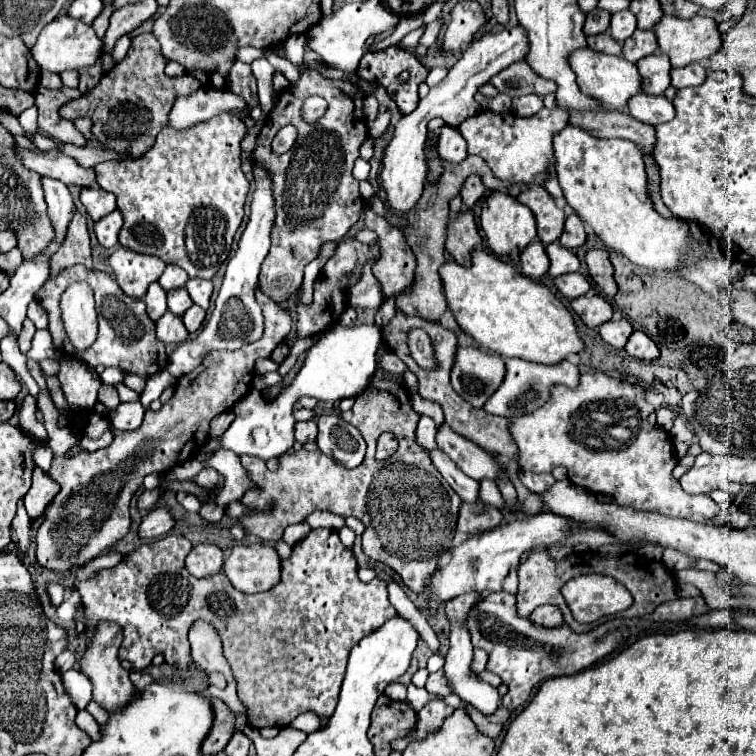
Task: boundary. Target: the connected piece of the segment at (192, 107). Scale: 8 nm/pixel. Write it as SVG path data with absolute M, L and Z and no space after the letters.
M198 89L190 97L178 97L172 111L170 111L170 127L174 129L186 129L194 123L206 121L222 111L228 113L244 113L244 123L248 129L254 127L254 121L250 119L248 103L232 93L232 91L218 91L218 89Z

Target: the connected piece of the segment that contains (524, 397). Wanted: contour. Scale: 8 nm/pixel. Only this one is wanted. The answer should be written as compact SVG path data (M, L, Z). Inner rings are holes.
M504 359L504 363L506 363L504 381L494 391L494 395L490 395L490 399L484 405L484 411L492 415L502 415L508 419L534 413L536 409L540 409L544 403L550 401L550 389L554 385L566 385L572 389L578 385L578 377L580 377L578 367L568 359L556 365L542 365L542 363L532 363L524 359Z

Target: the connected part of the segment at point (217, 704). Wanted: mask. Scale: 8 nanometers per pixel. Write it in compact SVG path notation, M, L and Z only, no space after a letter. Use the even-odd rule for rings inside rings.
M208 697L208 701L212 703L212 709L214 709L214 723L212 723L210 733L202 741L200 749L206 755L216 755L224 751L230 737L234 735L234 715L228 711L228 707L220 699Z

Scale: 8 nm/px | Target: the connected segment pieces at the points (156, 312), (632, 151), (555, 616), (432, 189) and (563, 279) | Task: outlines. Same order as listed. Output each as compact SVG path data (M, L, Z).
M152 283L148 287L144 301L148 305L148 315L150 315L152 321L158 321L166 313L166 291L158 283Z
M566 125L558 135L554 135L554 155L556 155L556 173L558 183L564 191L568 205L594 229L594 233L618 253L624 253L632 263L642 265L652 271L670 271L674 273L680 265L684 265L684 255L702 257L706 251L706 243L698 243L688 235L688 223L678 219L660 217L650 197L646 195L646 171L640 151L634 143L626 143L624 139L598 139L582 131L580 127Z
M542 605L538 609L534 609L534 613L530 615L530 619L536 625L544 625L544 627L558 627L564 623L562 611L556 605Z
M468 155L464 161L460 163L452 163L452 161L446 161L446 159L440 159L442 161L442 175L436 183L430 183L426 179L424 183L424 193L422 197L418 199L416 207L412 211L406 211L406 213L400 213L400 211L394 211L388 207L388 213L390 215L398 215L402 219L406 219L406 225L400 227L402 233L404 233L404 239L408 243L408 247L412 249L418 265L416 265L416 283L410 291L406 291L406 295L398 295L396 299L396 309L402 311L404 315L418 315L422 319L428 319L428 321L440 321L440 317L444 315L444 311L448 309L446 305L446 299L444 299L444 291L442 291L442 281L440 281L440 275L438 275L438 267L444 263L444 241L446 241L446 223L448 223L448 201L456 195L460 195L460 187L464 183L464 179L472 173L480 175L484 185L488 189L500 189L502 187L502 181L494 177L494 173L490 171L490 167L486 165L484 159L478 159L476 155Z
M566 273L566 275L560 275L554 279L554 285L556 289L568 297L568 299L576 299L576 297L582 297L590 291L590 281L582 275L582 273Z

